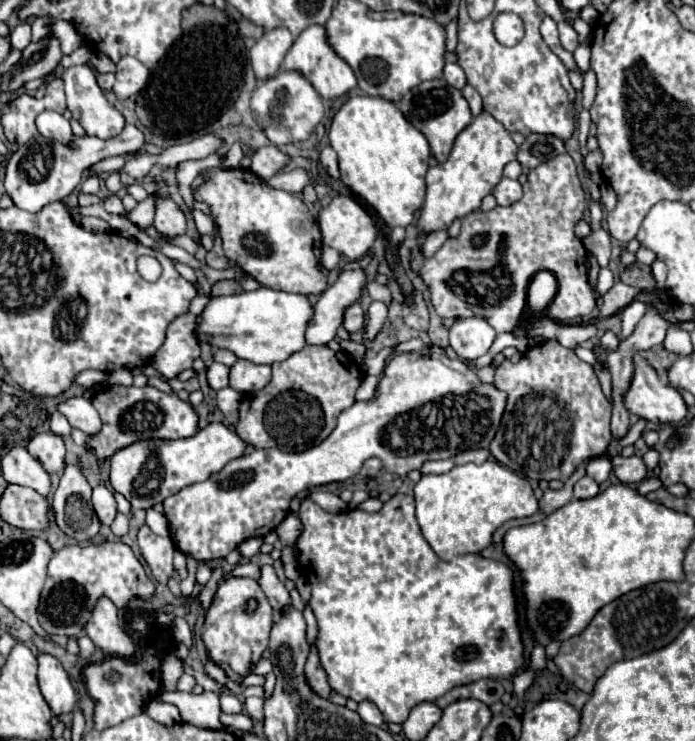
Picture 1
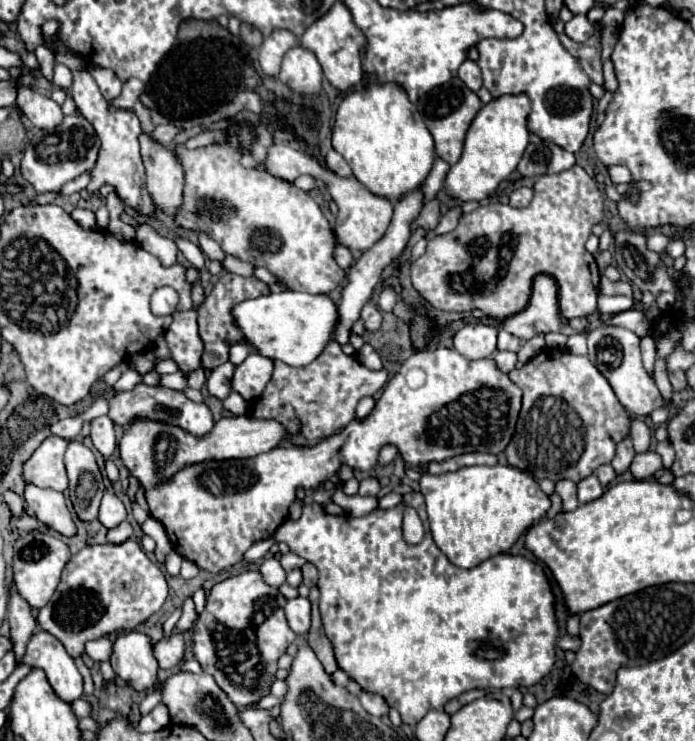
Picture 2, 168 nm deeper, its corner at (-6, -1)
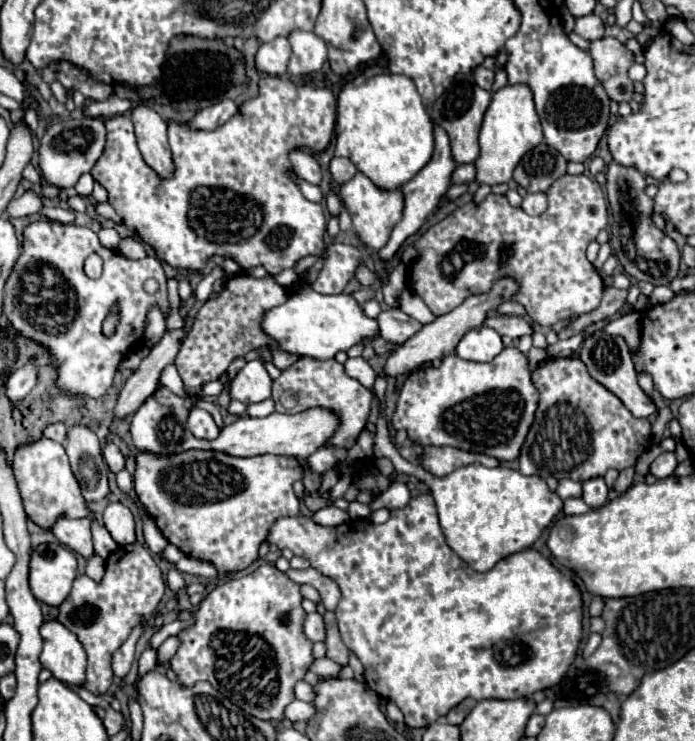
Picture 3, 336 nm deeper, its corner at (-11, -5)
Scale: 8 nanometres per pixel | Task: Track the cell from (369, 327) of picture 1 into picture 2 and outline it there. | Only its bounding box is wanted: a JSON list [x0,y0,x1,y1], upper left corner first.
[378,286,396,312]

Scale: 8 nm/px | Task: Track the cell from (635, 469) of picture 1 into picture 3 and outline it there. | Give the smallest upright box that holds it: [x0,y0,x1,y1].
[649,452,677,478]

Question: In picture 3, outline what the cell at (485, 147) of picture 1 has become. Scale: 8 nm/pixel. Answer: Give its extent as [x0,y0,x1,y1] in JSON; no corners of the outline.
[475,84,543,184]

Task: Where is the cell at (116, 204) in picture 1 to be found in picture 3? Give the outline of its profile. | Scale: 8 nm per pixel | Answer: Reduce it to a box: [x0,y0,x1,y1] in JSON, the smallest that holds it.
[117,238,145,260]

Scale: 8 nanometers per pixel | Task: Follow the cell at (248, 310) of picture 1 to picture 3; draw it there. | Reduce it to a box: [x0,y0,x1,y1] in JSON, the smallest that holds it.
[263,286,379,360]

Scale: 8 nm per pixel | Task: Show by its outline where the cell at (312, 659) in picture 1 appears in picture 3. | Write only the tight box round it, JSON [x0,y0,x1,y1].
[323,612,349,666]

